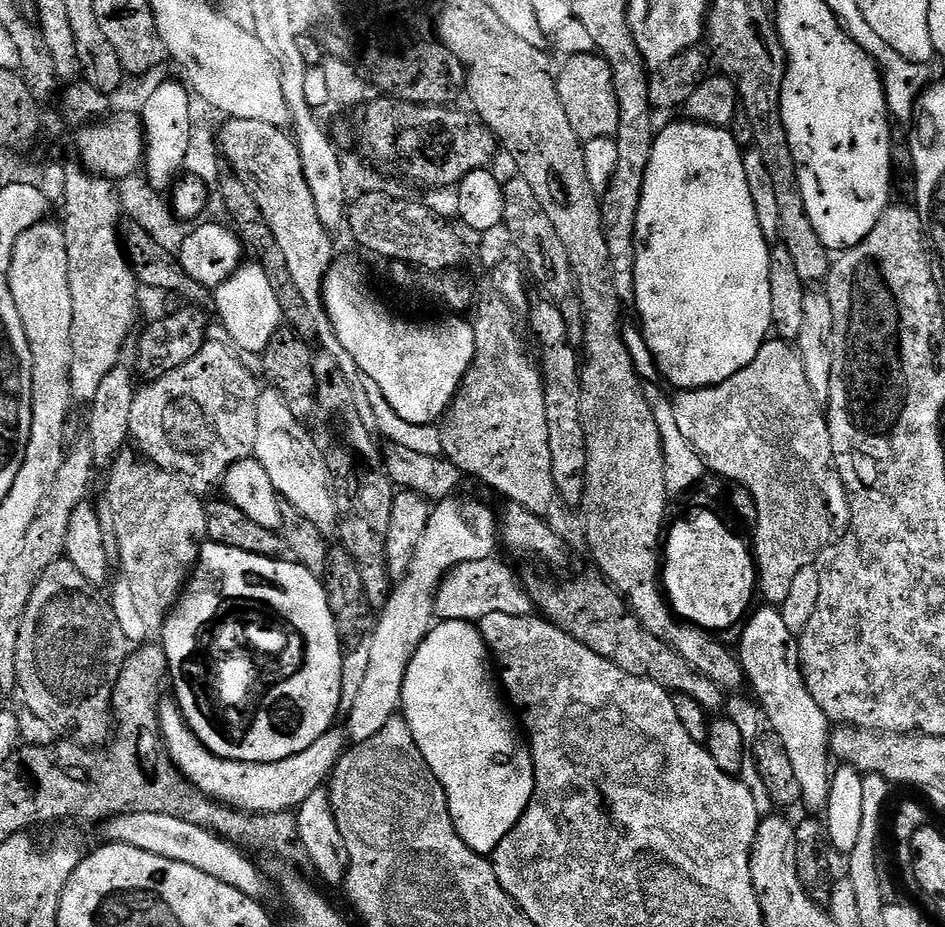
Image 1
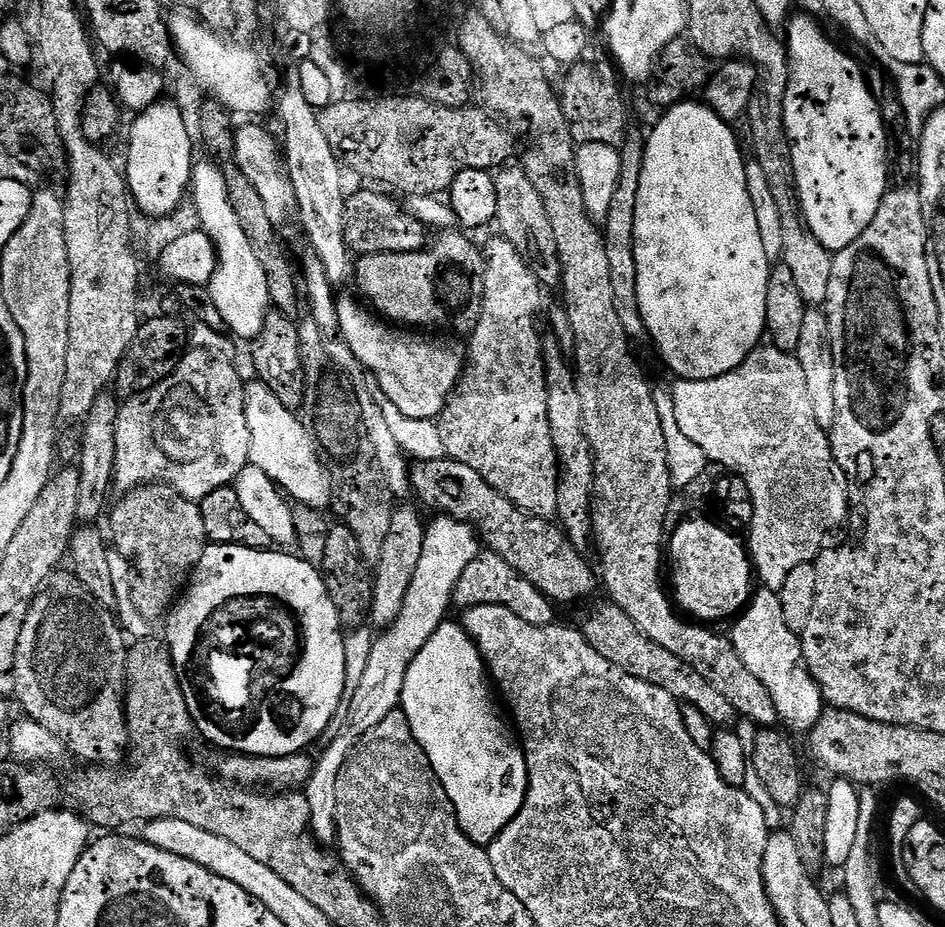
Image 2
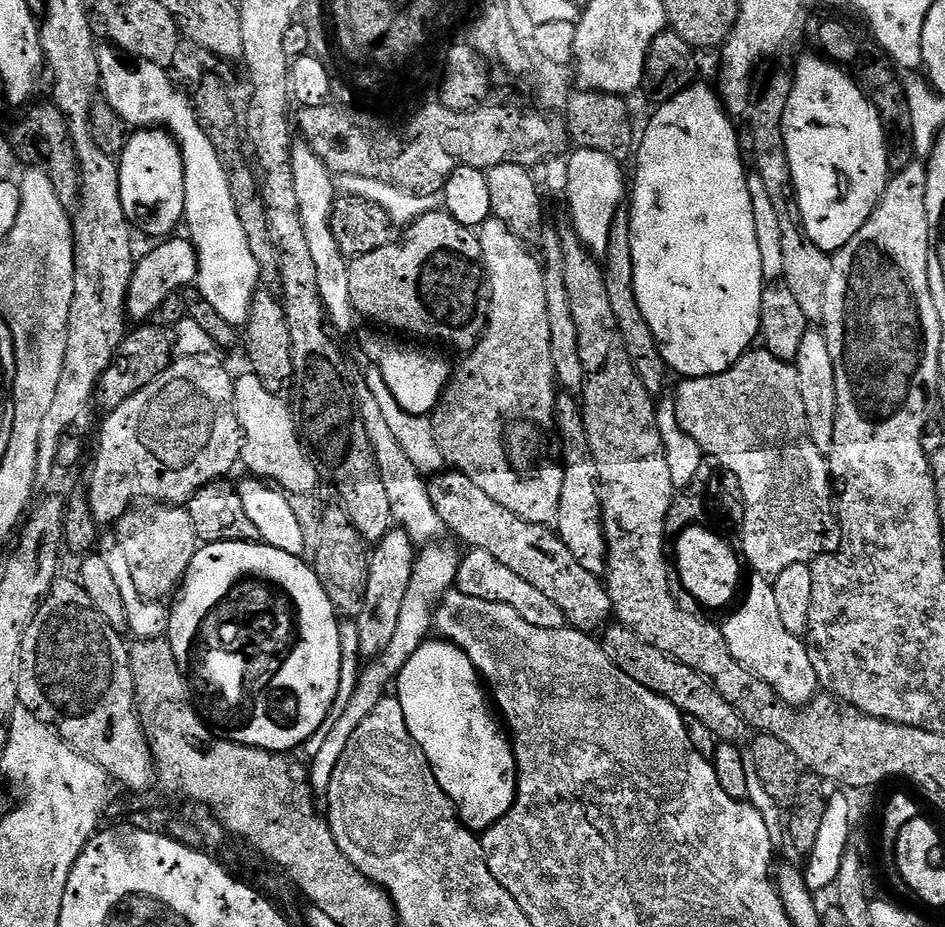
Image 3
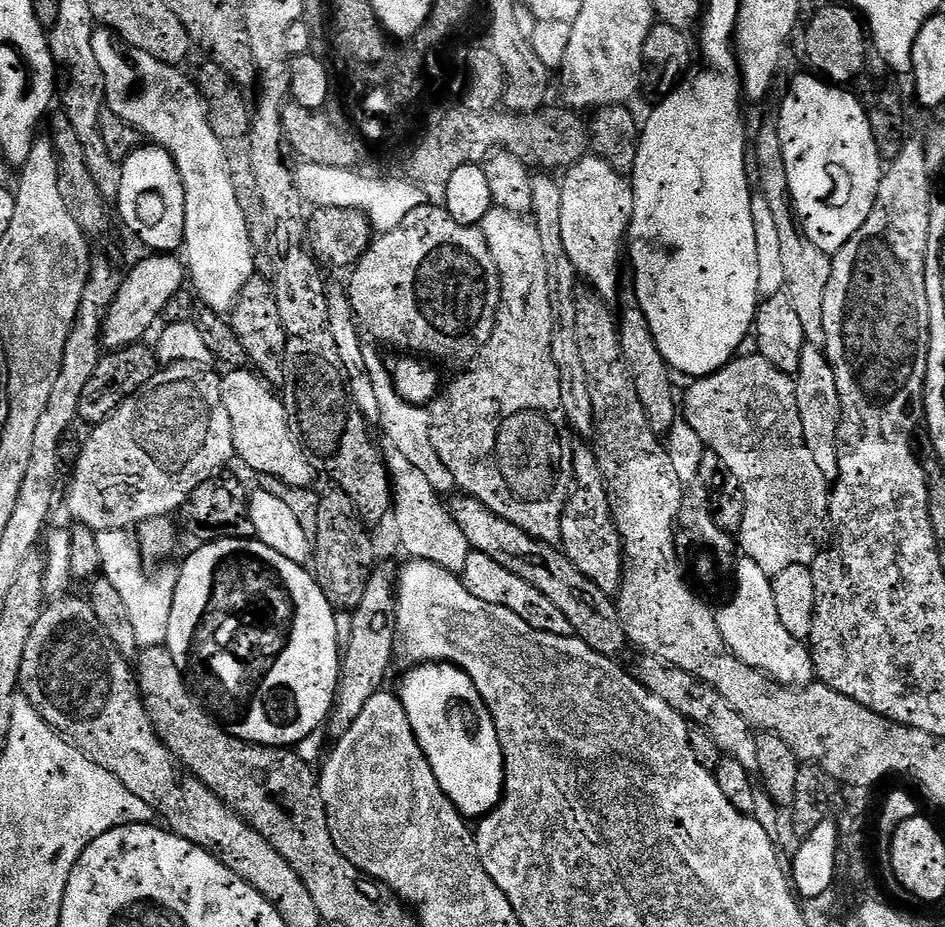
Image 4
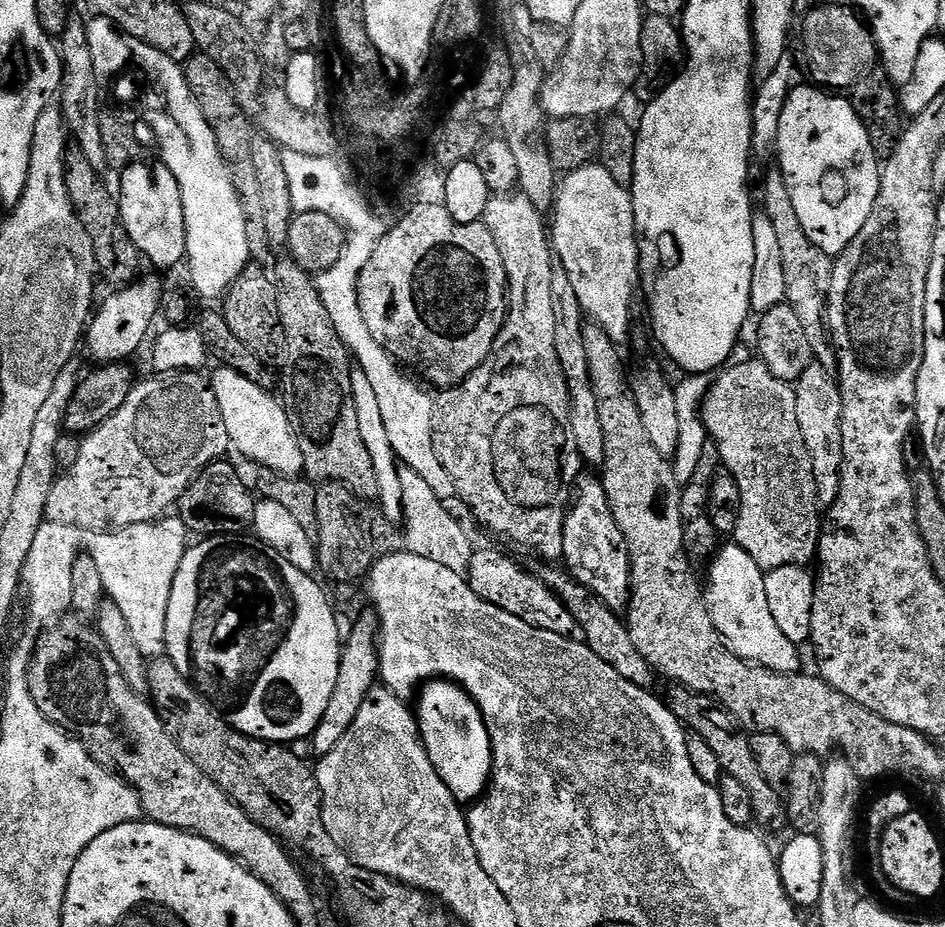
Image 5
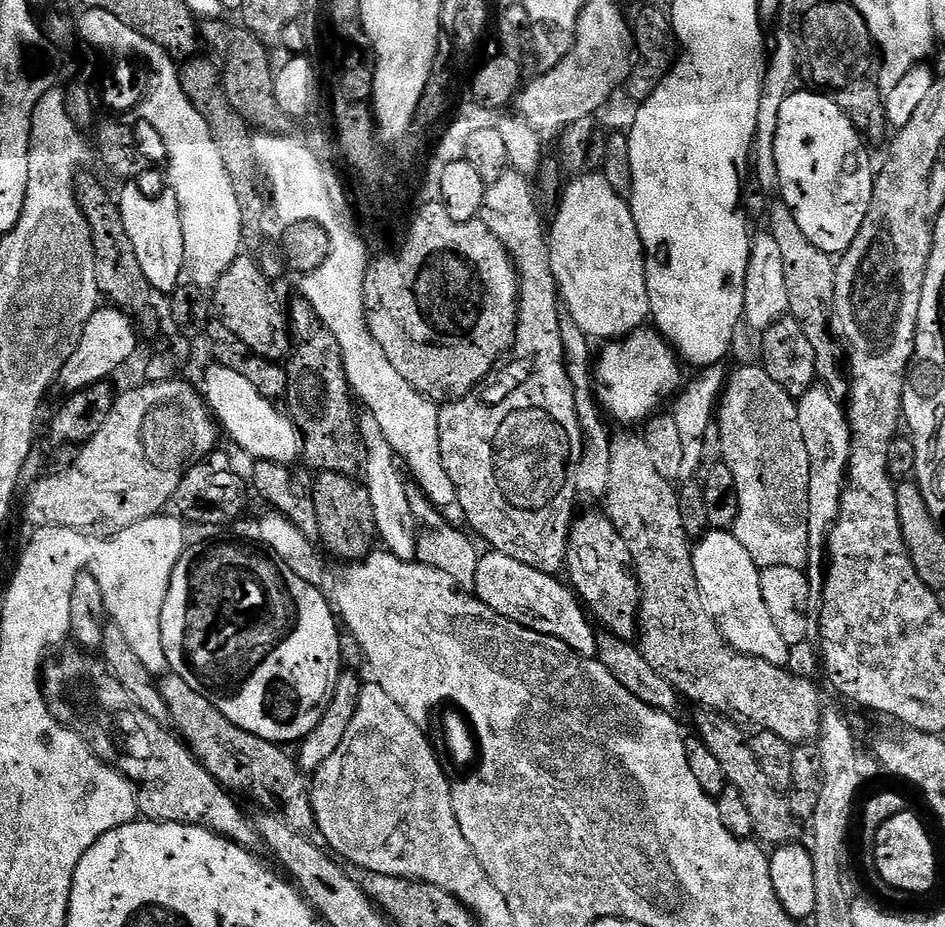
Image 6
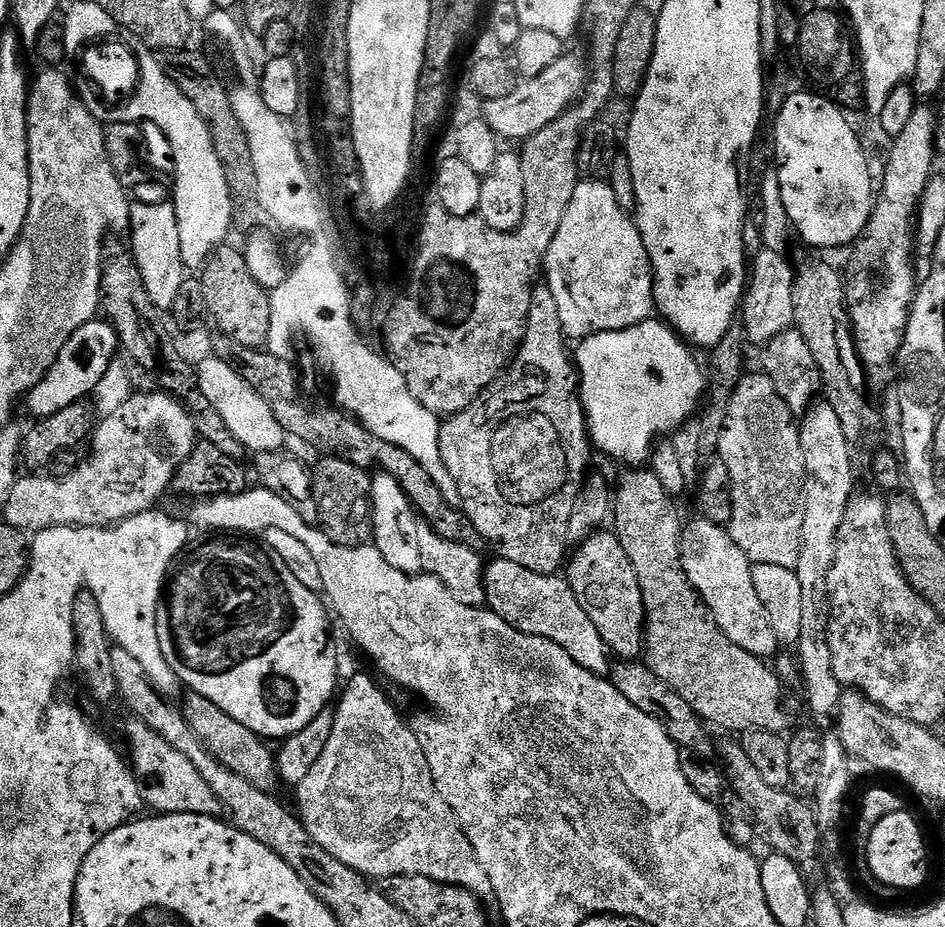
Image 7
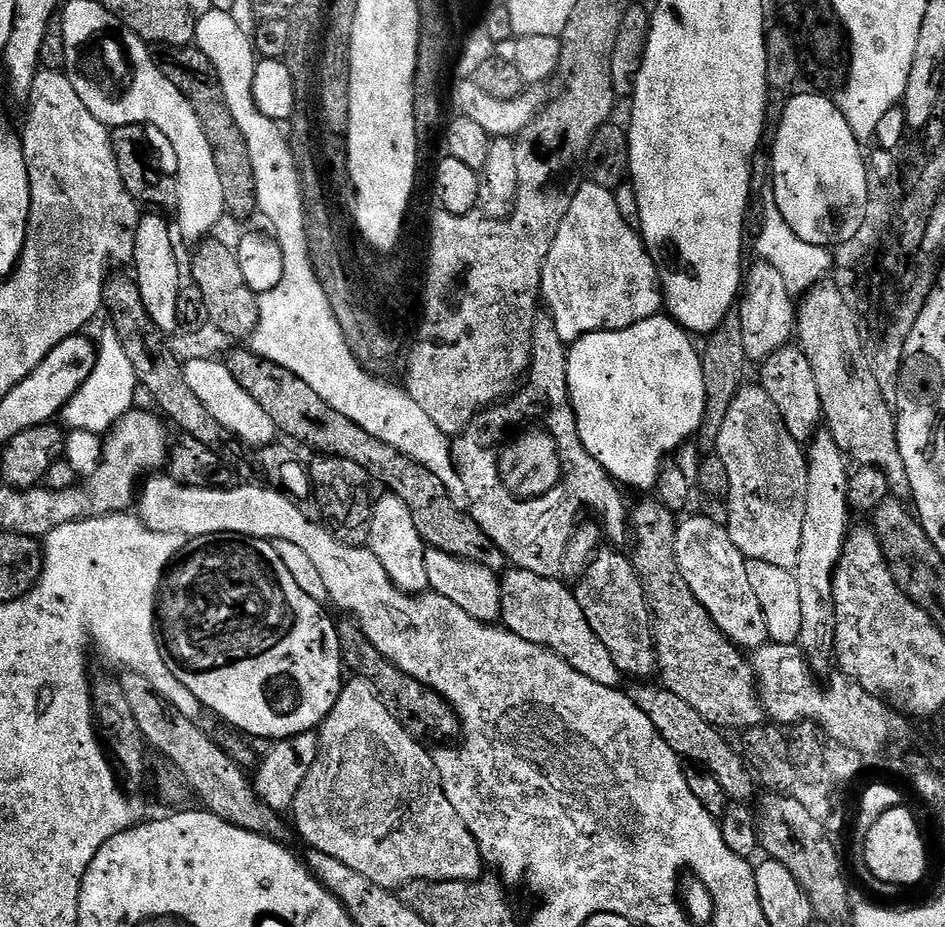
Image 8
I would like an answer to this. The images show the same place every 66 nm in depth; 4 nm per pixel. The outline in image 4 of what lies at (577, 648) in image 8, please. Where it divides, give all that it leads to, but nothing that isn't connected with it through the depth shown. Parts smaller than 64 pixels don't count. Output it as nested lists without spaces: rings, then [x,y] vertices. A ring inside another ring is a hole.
[[[469,551],[462,579],[466,590],[470,590],[474,598],[482,598],[482,602],[490,602],[494,606],[506,606],[506,610],[514,610],[514,614],[518,614],[522,622],[534,626],[534,630],[559,636],[573,635],[566,614],[562,614],[562,610],[558,610],[558,606],[554,606],[554,602],[550,602],[550,598],[546,598],[542,590],[534,590],[530,582],[518,578],[518,574],[512,574],[510,570],[506,570],[506,566],[500,566],[498,562],[494,562],[494,558],[481,552]]]

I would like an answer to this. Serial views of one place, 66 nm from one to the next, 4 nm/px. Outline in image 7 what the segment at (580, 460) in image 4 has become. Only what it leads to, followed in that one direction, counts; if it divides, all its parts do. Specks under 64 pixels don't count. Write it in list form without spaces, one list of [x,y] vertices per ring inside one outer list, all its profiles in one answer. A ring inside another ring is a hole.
[[[596,531],[579,544],[573,556],[571,553],[566,564],[566,579],[574,590],[574,598],[578,598],[578,606],[586,610],[598,634],[602,634],[602,642],[606,642],[609,653],[613,657],[620,656],[616,658],[621,661],[636,662],[646,652],[646,610],[642,586],[638,582],[634,562],[630,562],[630,554],[626,554],[619,536],[615,531],[606,531]]]

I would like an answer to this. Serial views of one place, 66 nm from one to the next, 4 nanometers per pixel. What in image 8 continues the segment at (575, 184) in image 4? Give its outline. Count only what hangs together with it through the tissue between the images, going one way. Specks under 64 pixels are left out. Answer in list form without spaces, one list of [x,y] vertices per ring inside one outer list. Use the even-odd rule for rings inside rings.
[[[591,182],[581,183],[578,194],[574,194],[574,202],[570,202],[570,210],[566,210],[566,218],[562,218],[562,226],[558,226],[558,234],[554,238],[554,246],[550,246],[550,254],[546,258],[546,266],[542,270],[542,282],[540,294],[546,305],[547,315],[551,316],[554,326],[558,326],[558,338],[564,340],[565,345],[572,345],[578,338],[582,338],[591,332],[609,332],[610,330],[622,330],[626,326],[634,326],[634,322],[642,322],[651,316],[661,315],[662,289],[660,287],[660,275],[652,261],[652,255],[644,246],[644,241],[637,229],[626,226],[626,218],[618,214],[618,202],[615,195],[609,189]]]

